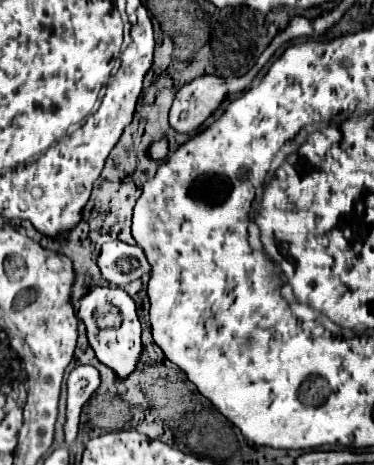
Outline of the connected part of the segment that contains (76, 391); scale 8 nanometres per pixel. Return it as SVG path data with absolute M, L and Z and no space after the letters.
M78 365L68 375L68 399L66 399L66 423L64 423L64 439L66 443L76 439L78 419L82 405L90 399L90 395L100 385L100 373L92 365Z

